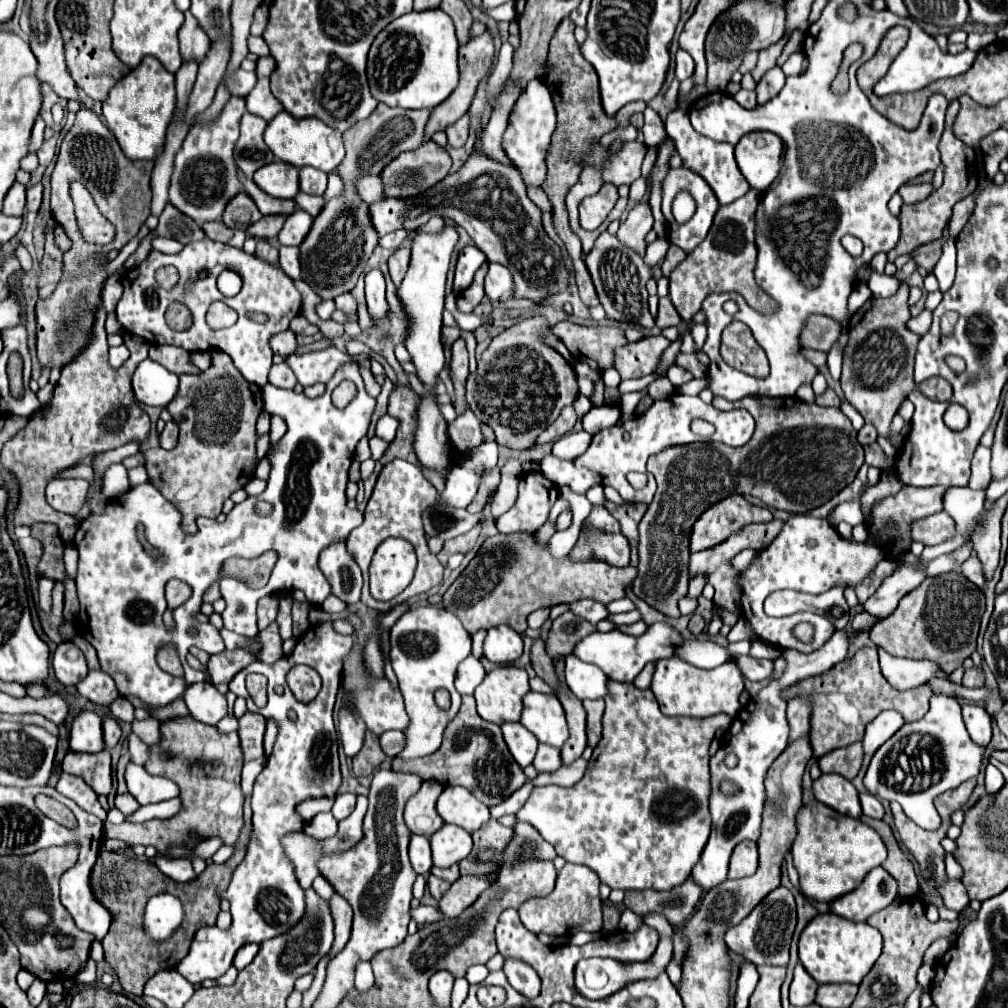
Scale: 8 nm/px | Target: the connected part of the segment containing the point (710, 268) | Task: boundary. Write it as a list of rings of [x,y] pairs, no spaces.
[[[750,189],[744,197],[736,199],[730,205],[718,209],[714,223],[706,235],[706,239],[692,251],[688,257],[672,271],[670,279],[670,299],[678,311],[678,315],[688,323],[694,313],[700,311],[702,301],[710,293],[722,291],[738,291],[752,309],[762,313],[776,311],[778,303],[762,291],[754,281],[754,265],[756,265],[756,243],[754,243],[754,213],[758,207],[760,191]]]

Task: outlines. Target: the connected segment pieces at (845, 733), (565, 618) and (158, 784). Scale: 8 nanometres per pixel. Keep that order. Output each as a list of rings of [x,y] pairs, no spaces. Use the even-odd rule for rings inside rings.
[[[862,647],[856,651],[852,659],[846,659],[838,665],[834,665],[830,671],[802,679],[800,683],[788,687],[784,691],[784,697],[790,701],[794,697],[808,697],[812,715],[810,715],[810,747],[812,757],[820,759],[828,751],[846,747],[854,741],[860,741],[864,735],[866,725],[886,709],[896,709],[904,715],[906,721],[918,721],[928,711],[928,699],[932,697],[930,687],[920,685],[908,691],[896,691],[888,685],[884,679],[880,667],[878,667],[878,655],[876,647]]]
[[[566,611],[558,619],[554,619],[554,623],[552,623],[552,629],[550,629],[548,639],[546,639],[546,653],[552,659],[566,657],[566,655],[572,653],[574,645],[582,637],[586,637],[586,635],[590,635],[594,631],[596,631],[596,625],[580,619],[572,611]]]
[[[128,763],[126,767],[126,787],[140,805],[160,803],[180,793],[178,787],[170,779],[152,777],[150,773],[146,773],[144,767],[136,763]]]

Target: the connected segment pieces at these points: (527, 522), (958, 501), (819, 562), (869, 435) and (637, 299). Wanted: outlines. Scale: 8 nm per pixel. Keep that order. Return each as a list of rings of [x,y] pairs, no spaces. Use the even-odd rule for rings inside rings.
[[[526,473],[518,485],[516,505],[496,519],[496,529],[508,533],[536,533],[548,519],[550,507],[558,499],[558,489],[542,473]]]
[[[950,487],[946,489],[944,495],[944,511],[952,515],[952,519],[958,525],[958,535],[946,543],[940,543],[936,547],[926,547],[922,555],[928,555],[928,559],[936,559],[938,555],[950,553],[956,547],[962,547],[968,535],[974,531],[976,519],[984,509],[984,499],[986,499],[986,487],[984,489],[958,489]]]
[[[792,515],[784,523],[780,535],[768,547],[758,551],[752,563],[744,571],[738,571],[740,615],[750,623],[758,639],[764,639],[766,643],[778,645],[782,649],[792,647],[802,653],[812,653],[832,637],[834,625],[828,619],[820,615],[810,615],[810,613],[796,613],[782,619],[768,617],[762,609],[764,599],[778,589],[794,589],[802,593],[824,593],[838,583],[858,585],[874,571],[880,559],[884,559],[884,551],[880,547],[842,539],[826,519],[816,519],[812,515]],[[802,621],[814,625],[816,629],[812,643],[802,643],[792,635],[794,625]]]
[[[864,425],[860,431],[858,431],[858,441],[862,443],[862,445],[870,445],[870,443],[874,443],[876,441],[876,429],[872,427],[872,425]]]
[[[604,231],[596,239],[594,249],[586,255],[586,267],[592,275],[600,305],[604,307],[608,319],[638,323],[648,329],[654,327],[654,317],[648,311],[648,291],[646,291],[646,281],[652,277],[652,269],[644,265],[638,253],[630,251],[614,235]]]

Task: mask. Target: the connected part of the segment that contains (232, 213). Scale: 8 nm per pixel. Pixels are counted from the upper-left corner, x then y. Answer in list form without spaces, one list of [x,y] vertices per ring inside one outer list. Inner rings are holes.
[[[240,193],[234,199],[228,201],[228,207],[224,209],[222,221],[232,227],[232,229],[242,229],[246,231],[252,223],[256,223],[262,217],[262,213],[258,211],[258,207],[254,205],[254,201],[246,195]]]

